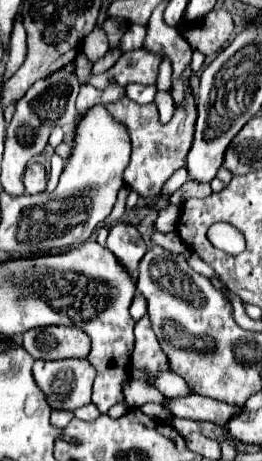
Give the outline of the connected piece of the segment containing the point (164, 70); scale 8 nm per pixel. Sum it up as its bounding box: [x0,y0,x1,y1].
[157,60,171,92]

